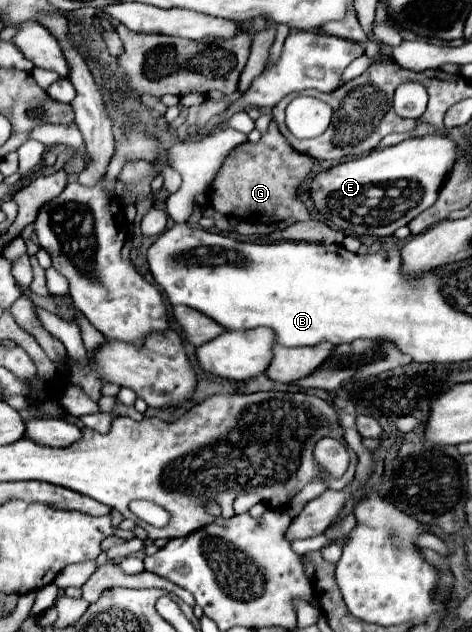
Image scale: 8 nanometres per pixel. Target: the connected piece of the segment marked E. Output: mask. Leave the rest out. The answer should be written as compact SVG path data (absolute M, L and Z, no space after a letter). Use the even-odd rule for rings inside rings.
M441 134L413 138L319 172L311 182L309 198L331 228L349 230L349 234L355 236L383 238L391 236L397 228L407 226L437 200L437 192L453 162L455 142L449 138ZM373 188L381 188L381 200L373 198Z

